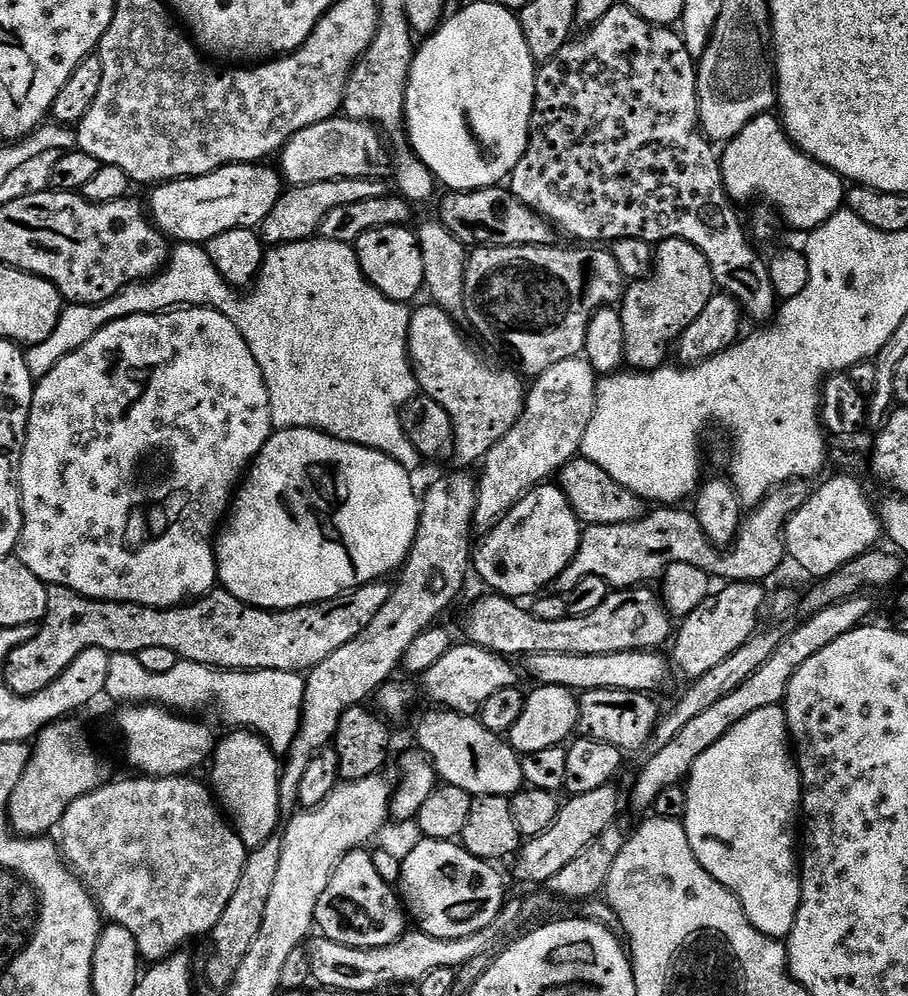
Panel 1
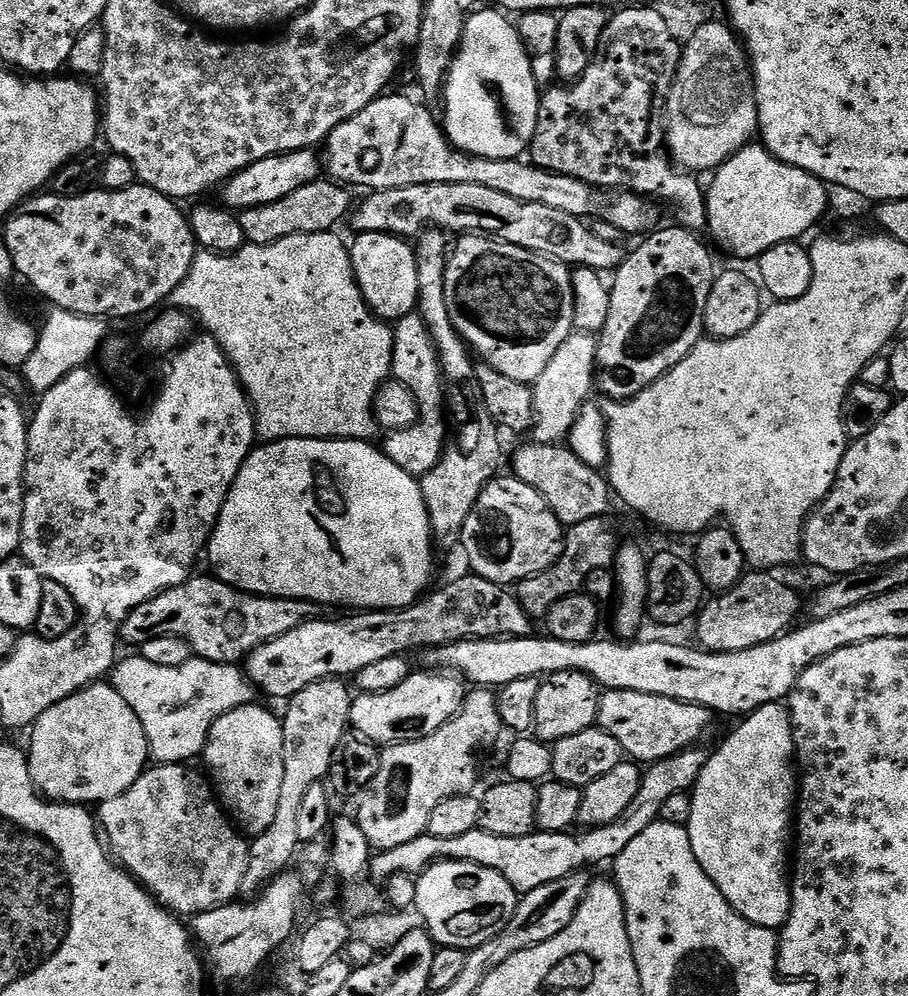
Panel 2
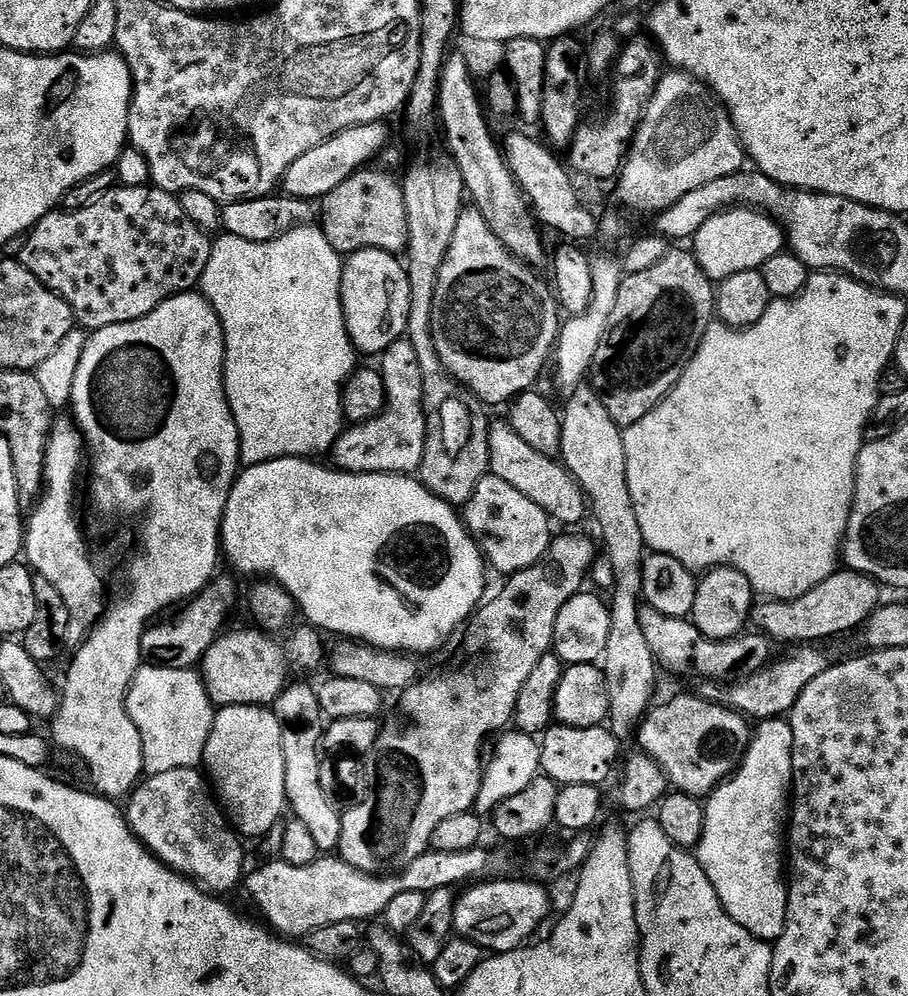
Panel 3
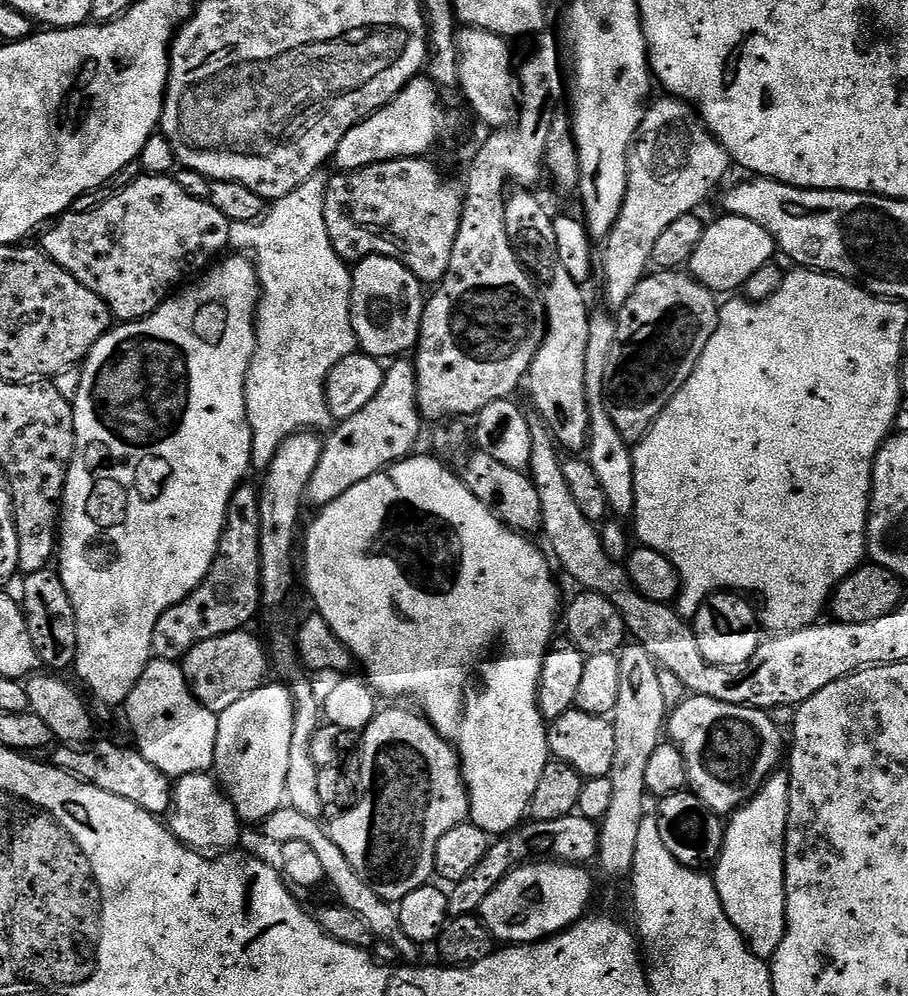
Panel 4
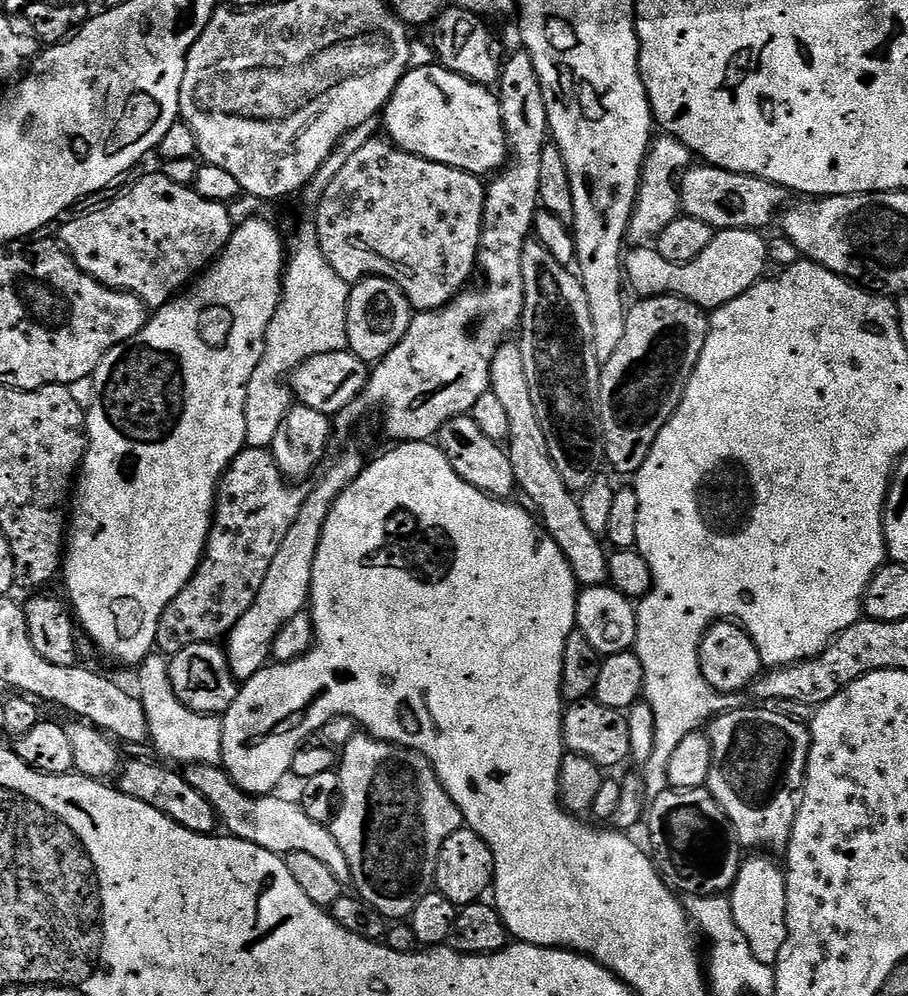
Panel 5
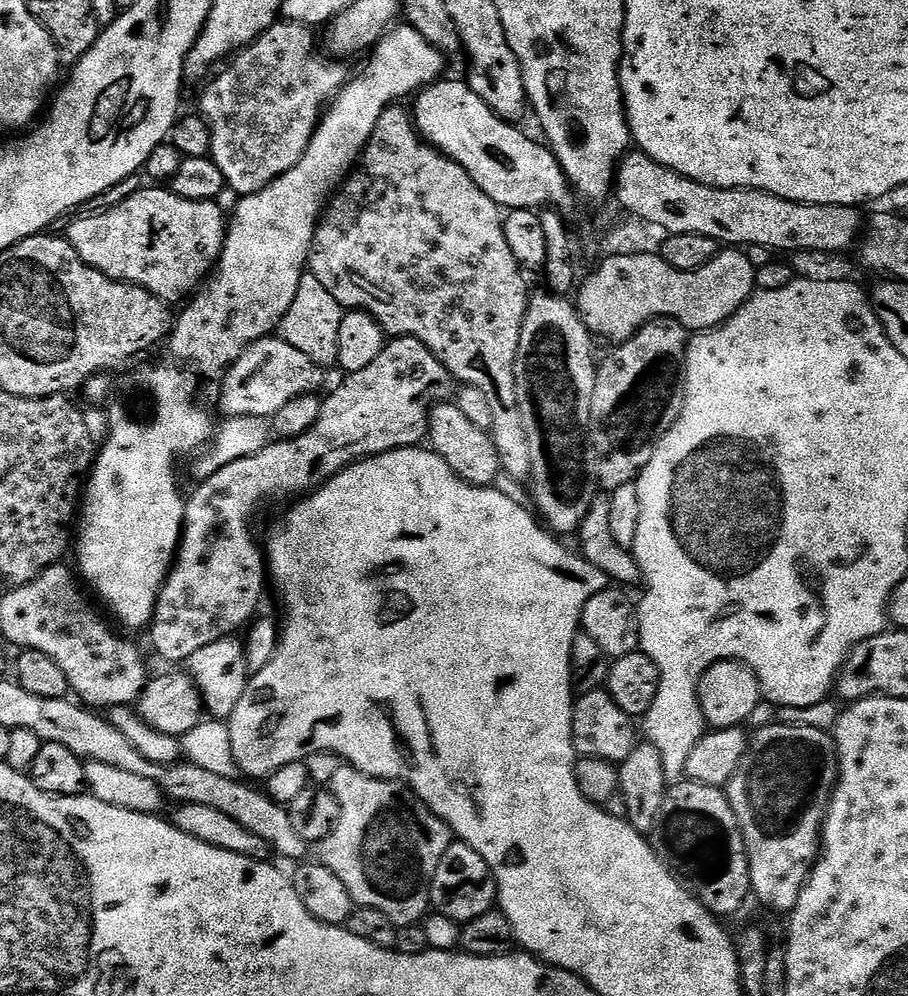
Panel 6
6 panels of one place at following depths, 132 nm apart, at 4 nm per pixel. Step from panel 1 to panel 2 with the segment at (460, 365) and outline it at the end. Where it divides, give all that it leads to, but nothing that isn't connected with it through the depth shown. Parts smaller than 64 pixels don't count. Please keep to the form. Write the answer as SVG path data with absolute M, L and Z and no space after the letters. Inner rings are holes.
M419 314L404 316L395 321L394 335L392 338L392 366L395 375L400 378L412 378L408 376L424 376L420 381L412 384L412 392L418 398L420 407L420 420L414 426L410 426L401 432L389 432L383 438L382 450L394 462L394 466L402 466L406 474L417 478L425 476L430 470L438 466L438 462L444 456L446 447L446 435L444 436L444 408L446 412L446 377L443 370L440 369L440 356L436 353L436 343L432 340L432 334L426 322Z

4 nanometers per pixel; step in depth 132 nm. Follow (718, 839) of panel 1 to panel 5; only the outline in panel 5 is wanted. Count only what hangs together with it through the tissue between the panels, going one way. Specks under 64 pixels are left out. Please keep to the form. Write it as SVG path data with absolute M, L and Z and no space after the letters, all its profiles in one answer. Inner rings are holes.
M756 854L753 860L745 859L740 866L740 873L736 884L730 893L734 922L738 922L738 930L750 942L750 950L754 950L754 958L763 964L775 965L778 954L782 954L782 946L786 942L786 886L784 885L785 873L772 860L767 860L767 855Z

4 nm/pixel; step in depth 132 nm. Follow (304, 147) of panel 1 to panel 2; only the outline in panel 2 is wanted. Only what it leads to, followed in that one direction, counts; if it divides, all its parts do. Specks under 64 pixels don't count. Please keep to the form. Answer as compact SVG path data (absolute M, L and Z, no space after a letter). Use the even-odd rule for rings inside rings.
M385 94L338 125L326 141L327 175L344 186L361 184L364 190L401 188L415 184L490 186L490 190L498 190L498 194L510 194L510 198L518 198L522 202L538 202L538 206L566 210L566 214L605 220L610 226L618 226L618 230L622 230L628 238L640 238L661 227L660 212L655 208L657 205L649 197L640 196L637 192L594 188L578 178L548 172L520 158L487 160L481 156L469 156L467 152L457 152L449 144L437 117L435 120L423 108L425 105L420 104L415 104L408 96Z

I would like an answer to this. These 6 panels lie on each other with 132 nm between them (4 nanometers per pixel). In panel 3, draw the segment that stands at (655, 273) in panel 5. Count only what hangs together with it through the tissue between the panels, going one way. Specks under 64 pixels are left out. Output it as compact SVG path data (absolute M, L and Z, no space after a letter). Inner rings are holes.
M737 206L709 218L694 237L694 255L709 280L719 282L746 270L760 270L786 248L786 232L767 211Z

